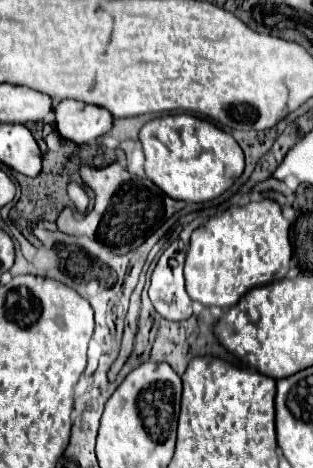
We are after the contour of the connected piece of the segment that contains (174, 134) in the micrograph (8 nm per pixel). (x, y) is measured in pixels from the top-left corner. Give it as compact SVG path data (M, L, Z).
M190 114L150 120L140 130L140 142L146 154L146 176L174 200L208 202L224 194L244 172L244 152L238 142L214 124Z

